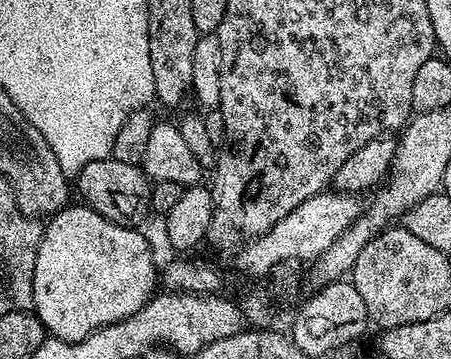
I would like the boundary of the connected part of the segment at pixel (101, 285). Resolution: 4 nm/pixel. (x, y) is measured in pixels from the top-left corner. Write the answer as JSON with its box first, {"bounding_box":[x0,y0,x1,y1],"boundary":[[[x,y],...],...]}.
{"bounding_box":[33,205,159,343],"boundary":[[[84,205],[73,206],[65,206],[44,224],[33,282],[33,311],[37,318],[52,338],[72,343],[87,338],[98,327],[131,317],[131,313],[153,298],[159,287],[159,263],[157,267],[153,251],[137,227],[107,221],[107,217]]]}

